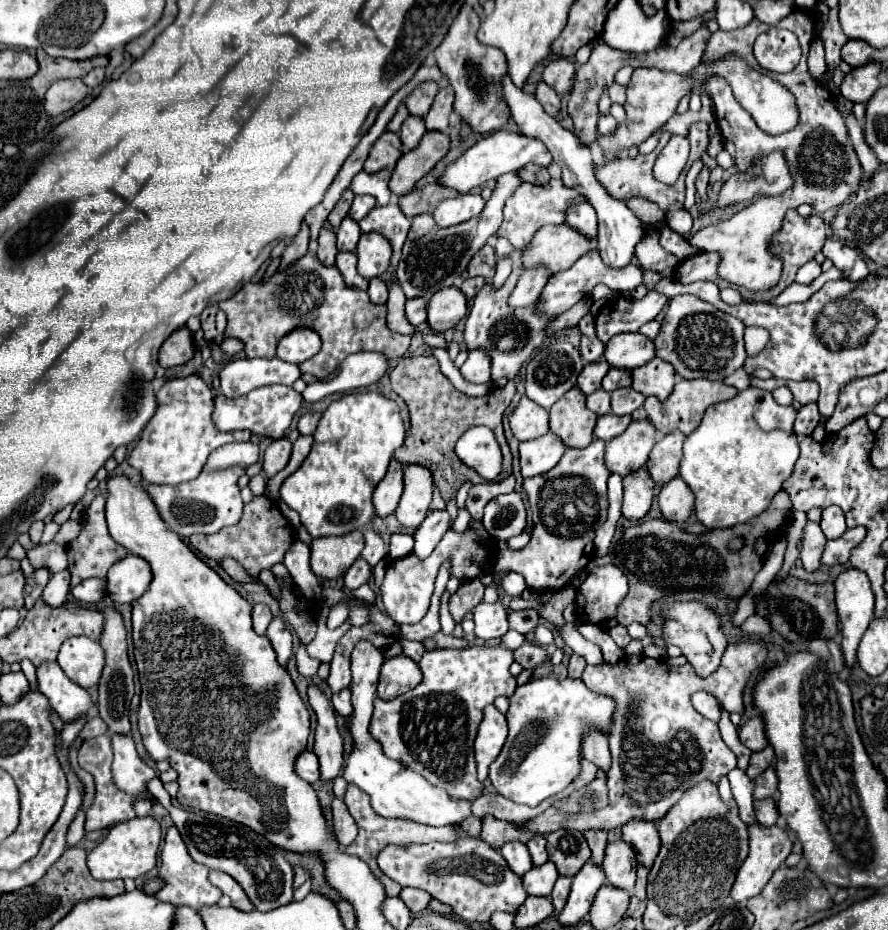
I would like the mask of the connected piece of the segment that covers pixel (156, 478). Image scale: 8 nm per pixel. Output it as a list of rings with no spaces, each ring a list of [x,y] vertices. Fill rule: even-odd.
[[[188,375],[184,379],[172,379],[162,385],[156,393],[158,411],[146,425],[140,441],[128,455],[128,463],[142,471],[148,483],[168,483],[178,485],[192,481],[200,475],[206,465],[208,455],[232,441],[248,441],[252,433],[248,431],[218,431],[212,421],[214,395],[212,389],[198,375]]]

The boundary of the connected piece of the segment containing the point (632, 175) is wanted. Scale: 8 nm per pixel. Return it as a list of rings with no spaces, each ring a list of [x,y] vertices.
[[[662,133],[660,135],[660,143],[656,147],[656,151],[652,151],[650,155],[644,155],[640,157],[640,153],[630,159],[630,157],[610,157],[602,167],[596,167],[596,179],[598,183],[608,191],[610,197],[618,199],[618,201],[628,201],[632,197],[644,197],[652,203],[656,203],[662,211],[670,211],[670,209],[684,209],[684,175],[686,175],[686,169],[682,171],[682,175],[678,177],[678,181],[672,185],[672,187],[666,187],[664,183],[658,183],[652,175],[652,165],[656,161],[656,157],[660,155],[660,151],[664,149],[664,145],[668,143],[670,139],[670,133]]]

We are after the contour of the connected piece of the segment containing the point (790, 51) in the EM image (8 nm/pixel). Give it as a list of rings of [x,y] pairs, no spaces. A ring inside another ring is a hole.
[[[772,28],[757,37],[753,53],[758,63],[774,73],[788,73],[800,61],[800,45],[789,30]]]

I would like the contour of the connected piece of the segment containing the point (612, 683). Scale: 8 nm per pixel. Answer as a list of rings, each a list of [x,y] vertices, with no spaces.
[[[738,641],[726,647],[724,655],[722,655],[722,665],[718,667],[718,671],[714,671],[708,679],[700,679],[696,675],[696,671],[690,665],[680,665],[680,667],[670,667],[664,665],[658,659],[650,659],[644,655],[632,655],[632,657],[624,657],[622,661],[618,661],[616,665],[588,665],[584,669],[584,683],[588,685],[588,689],[596,691],[596,693],[604,693],[610,697],[616,697],[616,713],[614,713],[614,723],[610,729],[610,751],[612,751],[612,767],[608,771],[608,799],[610,805],[604,807],[602,811],[596,813],[564,813],[558,809],[548,809],[542,815],[526,821],[526,827],[532,829],[534,833],[552,833],[558,829],[576,829],[576,831],[590,831],[590,829],[602,829],[602,831],[610,831],[610,829],[618,829],[624,823],[632,821],[632,819],[644,819],[644,821],[658,821],[660,817],[664,817],[664,813],[682,797],[682,793],[700,783],[702,779],[710,779],[714,783],[718,783],[720,775],[732,771],[736,767],[736,755],[730,751],[730,747],[722,741],[718,725],[702,715],[696,713],[696,709],[692,709],[690,703],[690,695],[694,691],[700,689],[708,689],[710,693],[716,696],[723,707],[728,712],[744,712],[742,689],[748,681],[748,675],[762,669],[766,661],[766,647],[758,641]]]

